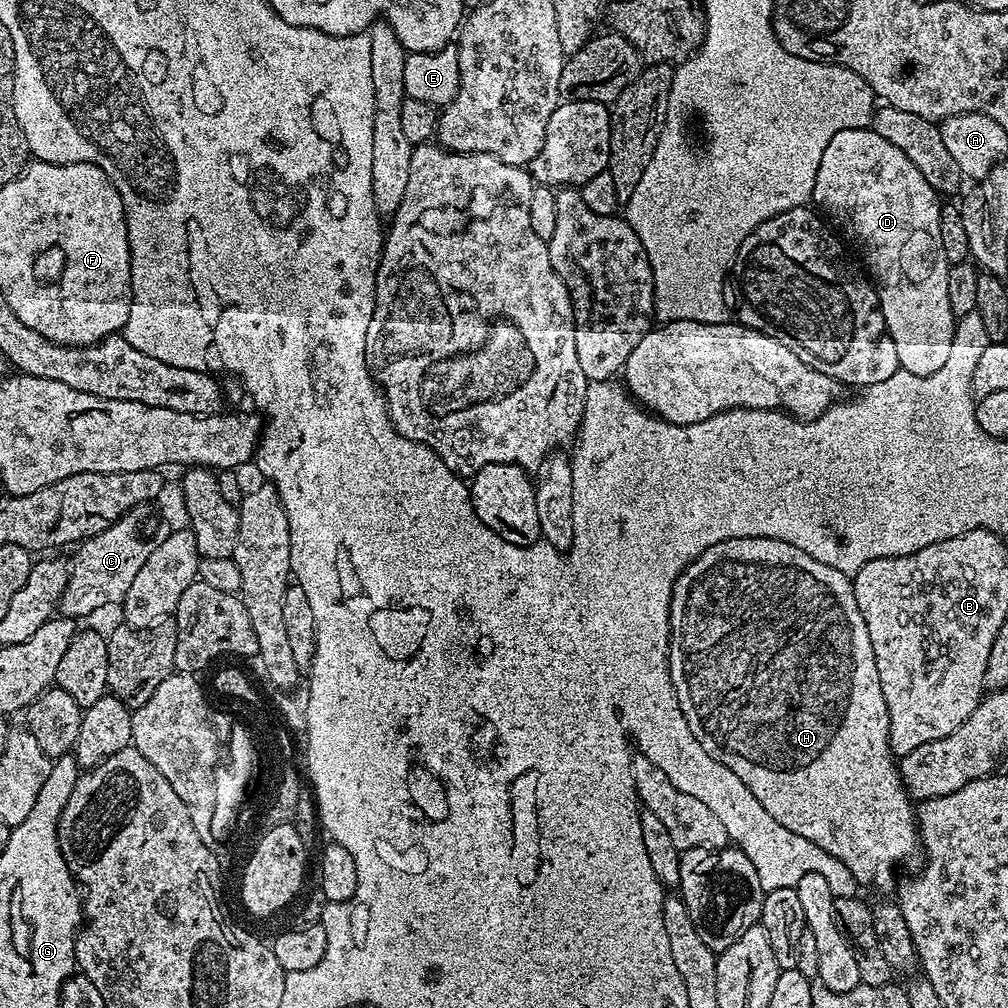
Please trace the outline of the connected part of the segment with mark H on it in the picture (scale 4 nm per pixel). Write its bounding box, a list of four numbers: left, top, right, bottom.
[668,536,921,894]

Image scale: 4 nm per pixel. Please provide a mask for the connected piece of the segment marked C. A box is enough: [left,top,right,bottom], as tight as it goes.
[59,503,161,618]

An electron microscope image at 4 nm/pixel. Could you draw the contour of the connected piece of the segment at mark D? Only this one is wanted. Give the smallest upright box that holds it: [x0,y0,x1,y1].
[812,127,950,376]

